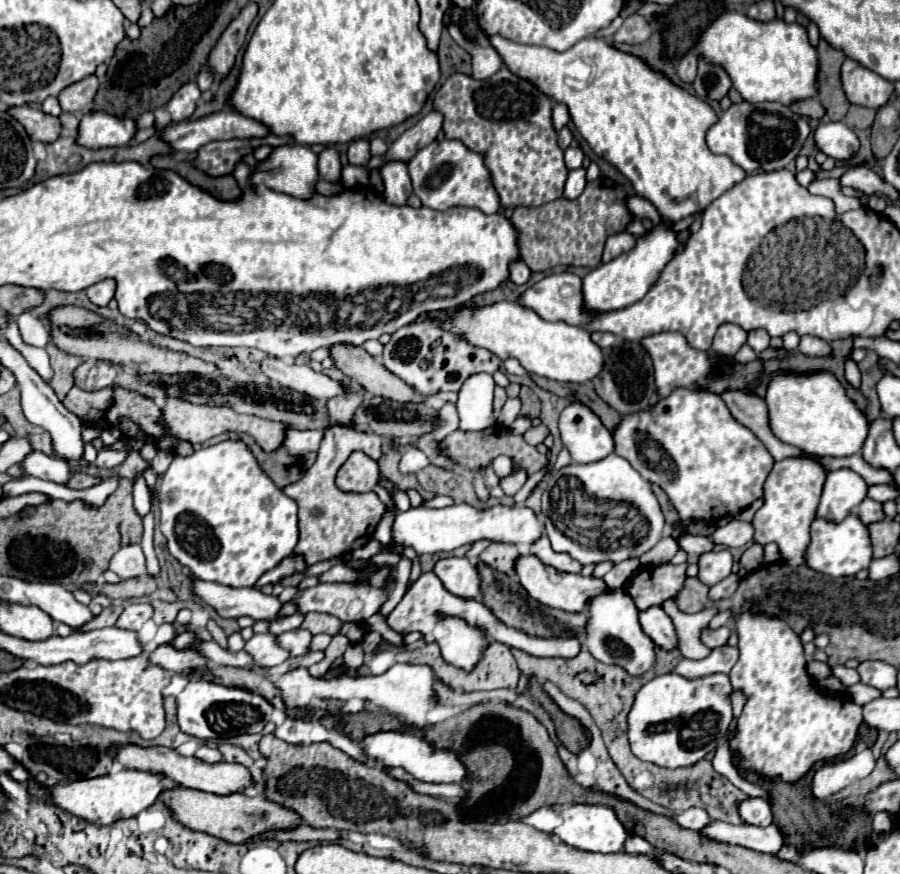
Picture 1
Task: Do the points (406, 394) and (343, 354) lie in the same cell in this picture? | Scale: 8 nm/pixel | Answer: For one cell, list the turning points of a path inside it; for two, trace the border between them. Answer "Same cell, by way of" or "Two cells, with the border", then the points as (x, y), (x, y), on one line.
Same cell, by way of (375, 376)

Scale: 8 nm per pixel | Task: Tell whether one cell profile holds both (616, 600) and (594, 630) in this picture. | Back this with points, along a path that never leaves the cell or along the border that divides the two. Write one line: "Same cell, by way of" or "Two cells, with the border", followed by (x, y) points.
Same cell, by way of (606, 615)

